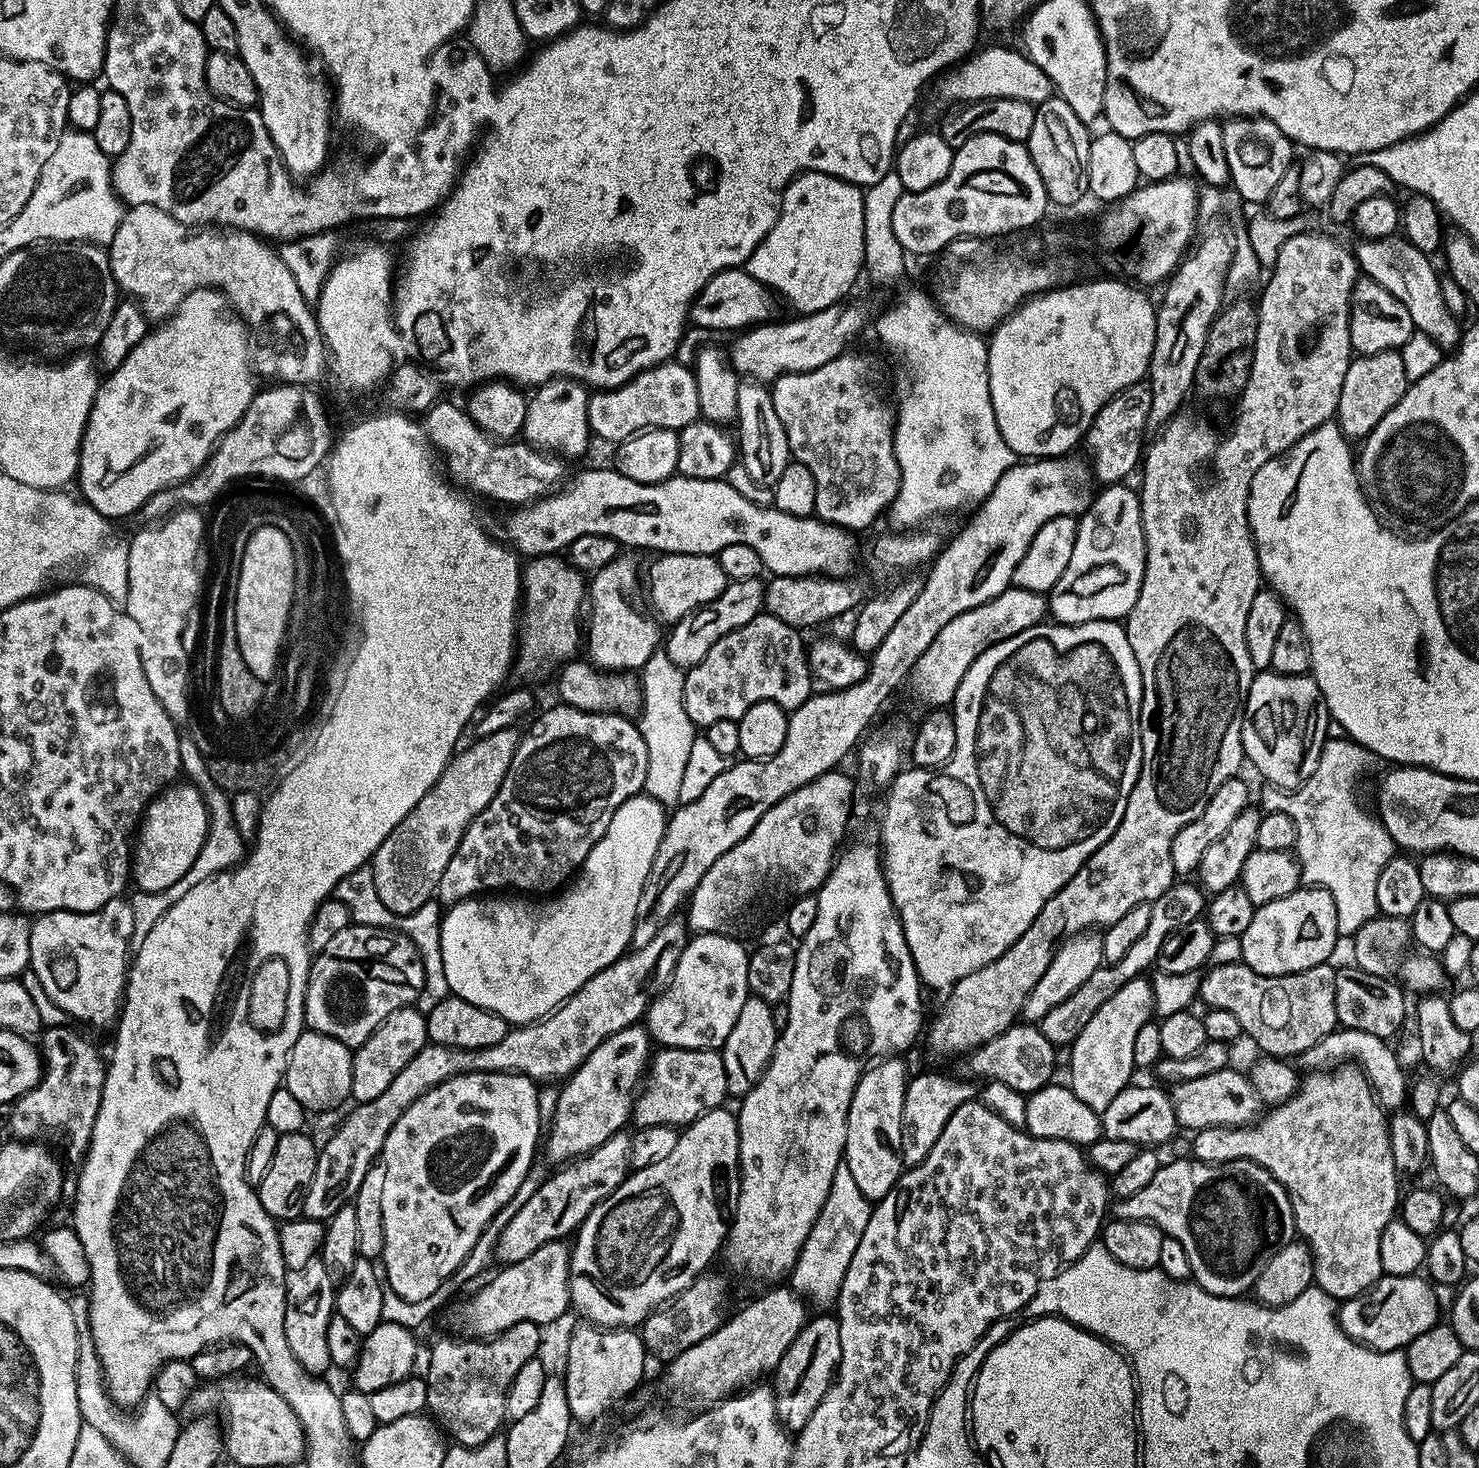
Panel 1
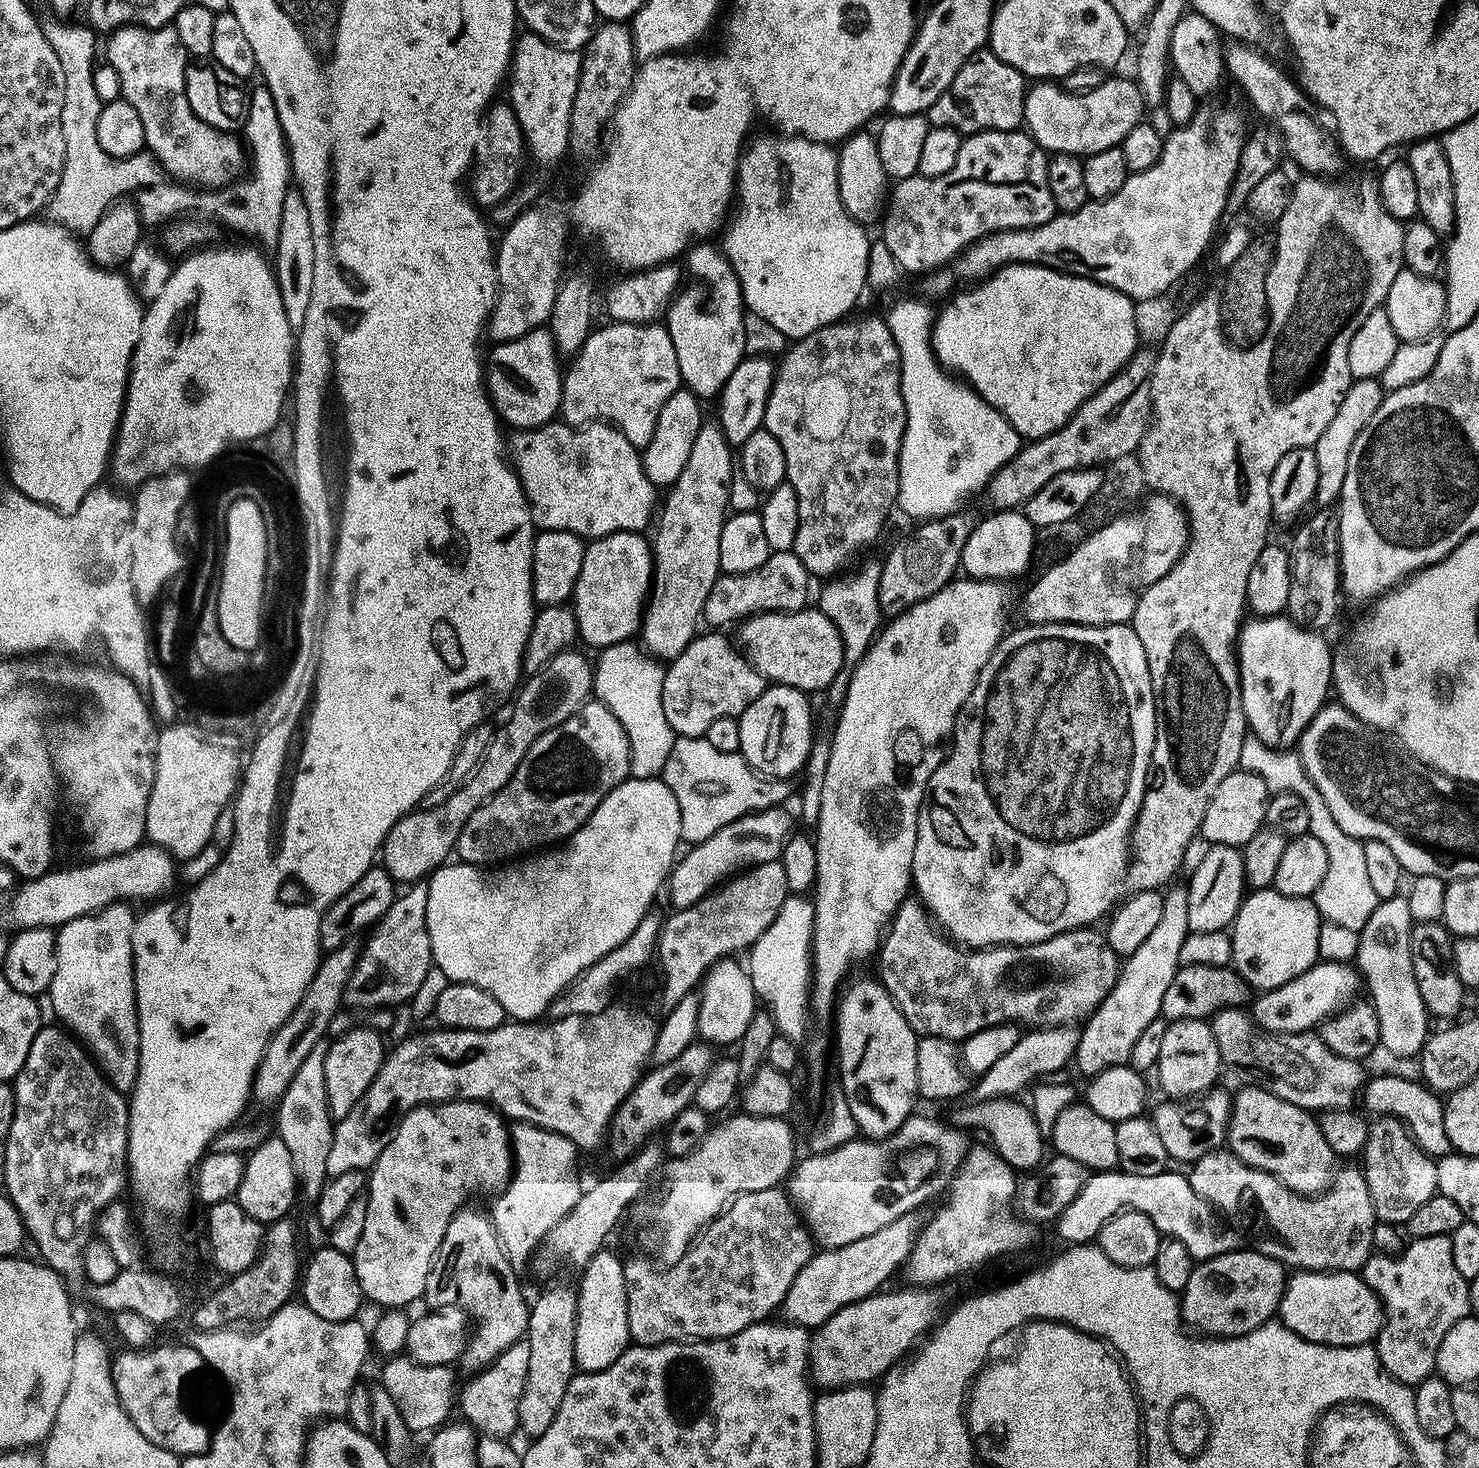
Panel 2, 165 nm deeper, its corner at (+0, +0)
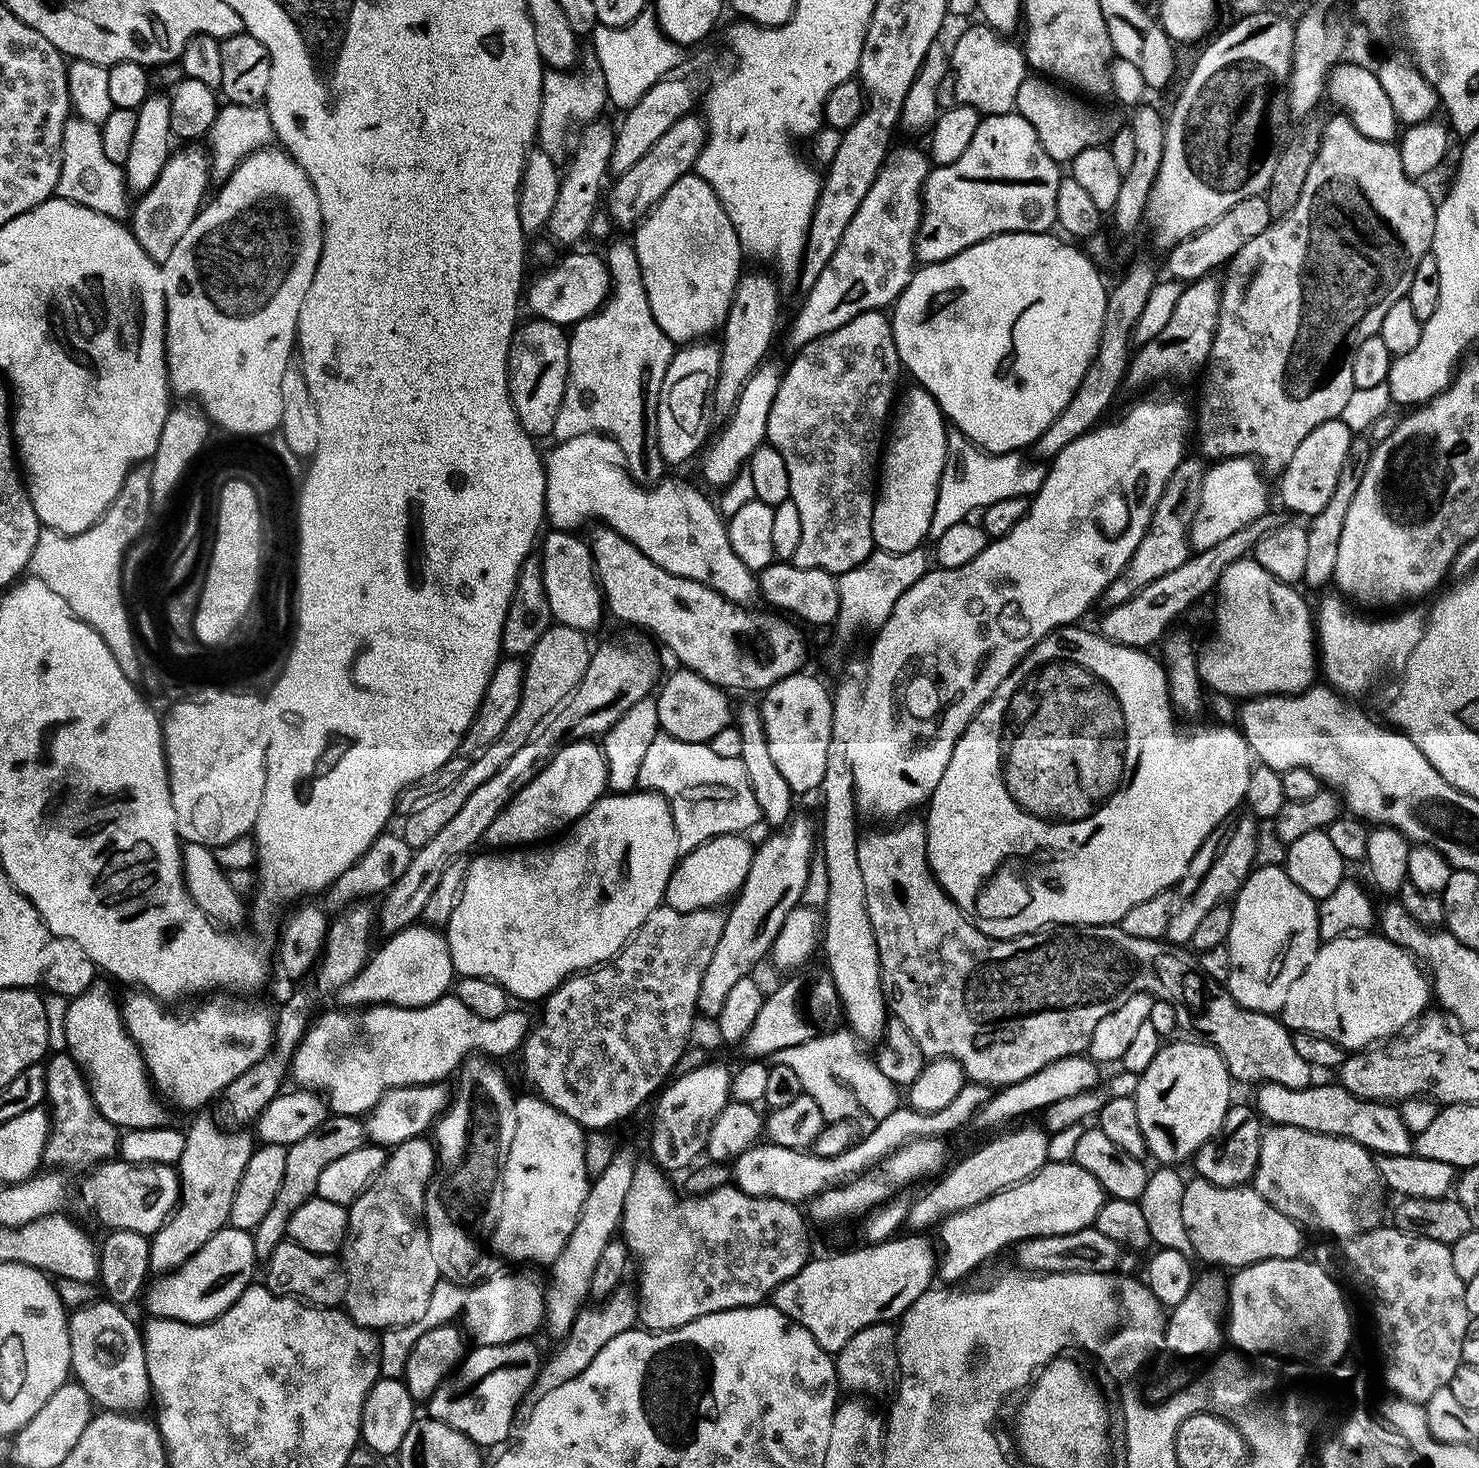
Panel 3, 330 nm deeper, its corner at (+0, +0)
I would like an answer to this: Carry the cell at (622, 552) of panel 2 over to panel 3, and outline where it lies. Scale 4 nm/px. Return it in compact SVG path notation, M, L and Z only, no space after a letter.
M552 530L538 548L542 566L542 582L546 598L550 602L553 621L565 624L574 630L591 634L606 616L604 593L600 591L600 581L596 578L596 564L592 560L592 549L587 539L579 540L568 530Z

